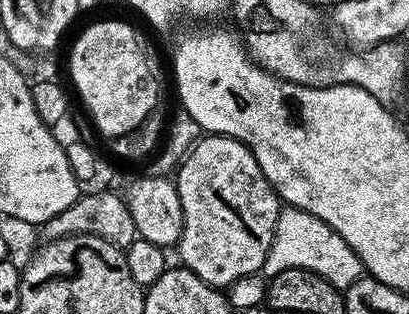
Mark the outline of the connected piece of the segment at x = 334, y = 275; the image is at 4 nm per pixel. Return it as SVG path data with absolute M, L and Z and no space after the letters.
M284 206L261 271L264 276L270 277L294 267L311 270L340 289L351 287L364 274L363 262L357 257L357 253L353 253L350 245L328 223L308 211Z

